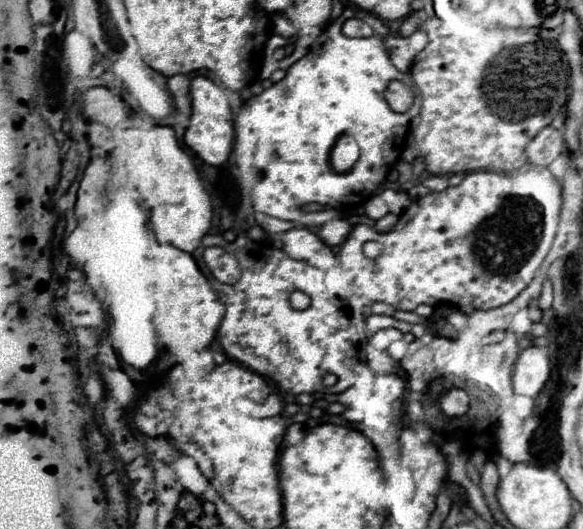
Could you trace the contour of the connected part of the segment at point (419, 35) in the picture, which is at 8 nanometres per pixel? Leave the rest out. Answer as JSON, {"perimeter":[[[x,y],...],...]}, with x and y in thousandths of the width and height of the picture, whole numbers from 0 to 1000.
{"perimeter":[[[714,59],[703,70],[666,70],[662,89],[676,127],[700,138],[710,123],[710,108],[731,89],[734,70],[727,59]]]}

